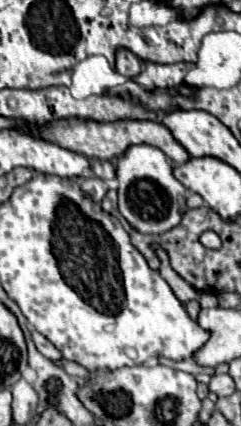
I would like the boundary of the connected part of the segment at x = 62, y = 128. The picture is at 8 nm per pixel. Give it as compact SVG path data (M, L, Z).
M59 120L49 124L47 128L37 130L37 134L41 134L43 138L57 142L63 148L69 148L73 152L85 154L87 158L99 158L99 160L113 160L119 158L121 154L125 154L125 150L129 146L137 146L137 144L147 144L147 146L155 146L159 150L163 150L175 164L187 162L191 158L191 154L173 138L173 134L159 122L151 122L151 120L119 120L119 122L107 122L107 124L99 124L99 122L87 122L87 120Z

